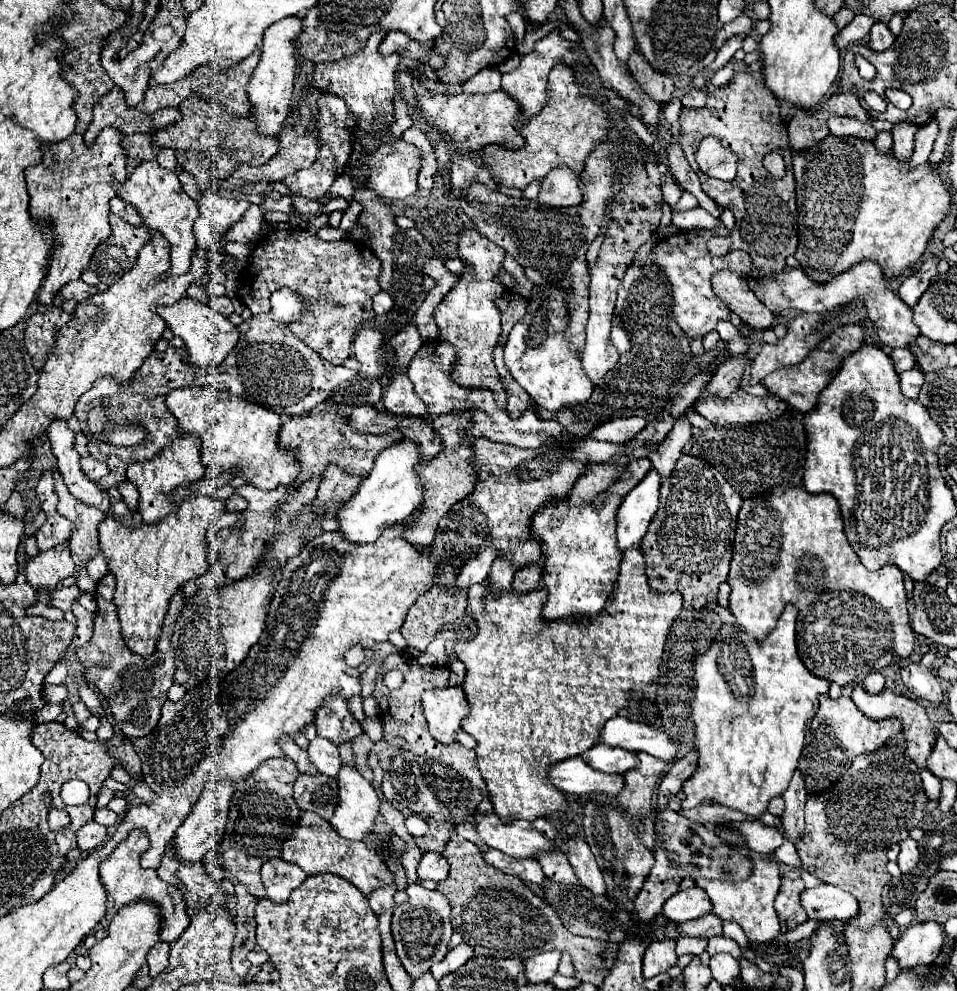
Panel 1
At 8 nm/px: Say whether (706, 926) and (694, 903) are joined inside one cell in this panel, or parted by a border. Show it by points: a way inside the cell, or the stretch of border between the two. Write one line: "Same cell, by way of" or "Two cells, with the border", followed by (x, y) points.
Two cells, with the border (680, 924), (686, 921), (704, 917), (705, 915), (710, 915), (713, 912)

